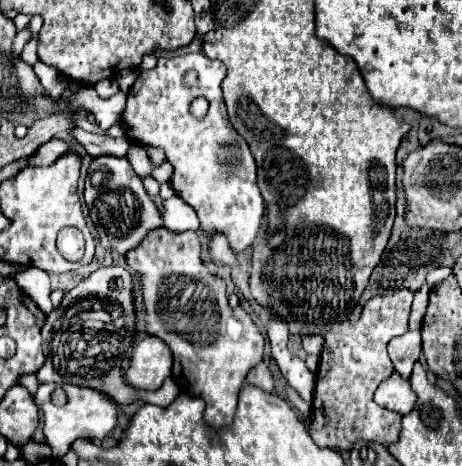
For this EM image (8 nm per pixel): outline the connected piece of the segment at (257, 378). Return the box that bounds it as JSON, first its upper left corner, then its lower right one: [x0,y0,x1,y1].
[246,364,274,392]

